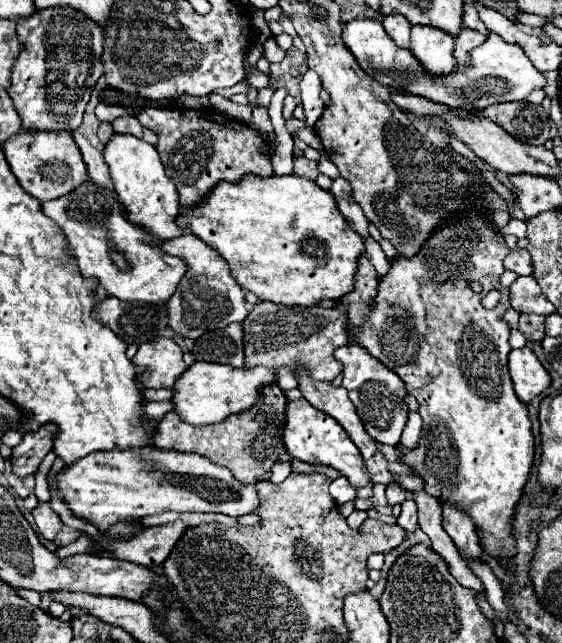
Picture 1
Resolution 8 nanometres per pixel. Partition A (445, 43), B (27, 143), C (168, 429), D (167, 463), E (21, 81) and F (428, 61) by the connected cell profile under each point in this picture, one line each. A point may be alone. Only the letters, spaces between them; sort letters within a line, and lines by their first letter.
A F
B
C
D
E

